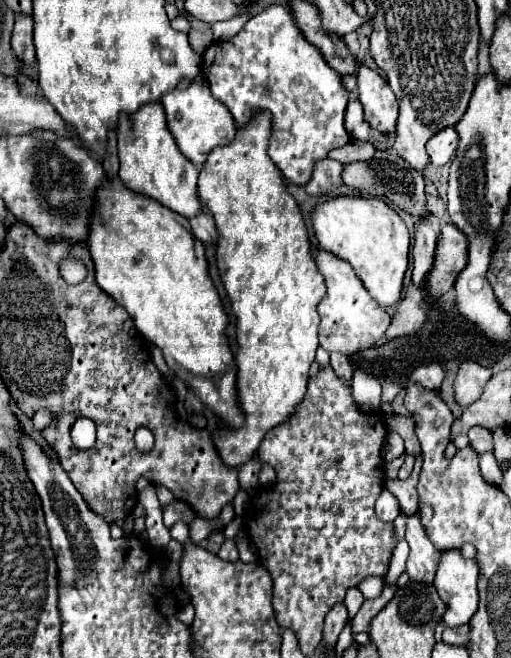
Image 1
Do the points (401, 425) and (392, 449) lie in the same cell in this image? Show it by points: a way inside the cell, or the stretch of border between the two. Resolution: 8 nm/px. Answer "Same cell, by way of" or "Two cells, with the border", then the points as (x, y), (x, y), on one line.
Two cells, with the border (389, 432), (397, 433), (404, 440), (405, 453)

